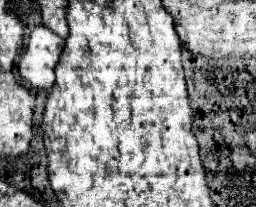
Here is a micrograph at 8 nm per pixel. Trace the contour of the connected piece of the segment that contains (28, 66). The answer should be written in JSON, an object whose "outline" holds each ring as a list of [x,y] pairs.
{"outline":[[[43,24],[35,26],[17,62],[21,78],[35,88],[51,90],[55,82],[55,66],[59,64],[63,46],[65,46],[65,40],[61,36],[57,36]]]}

